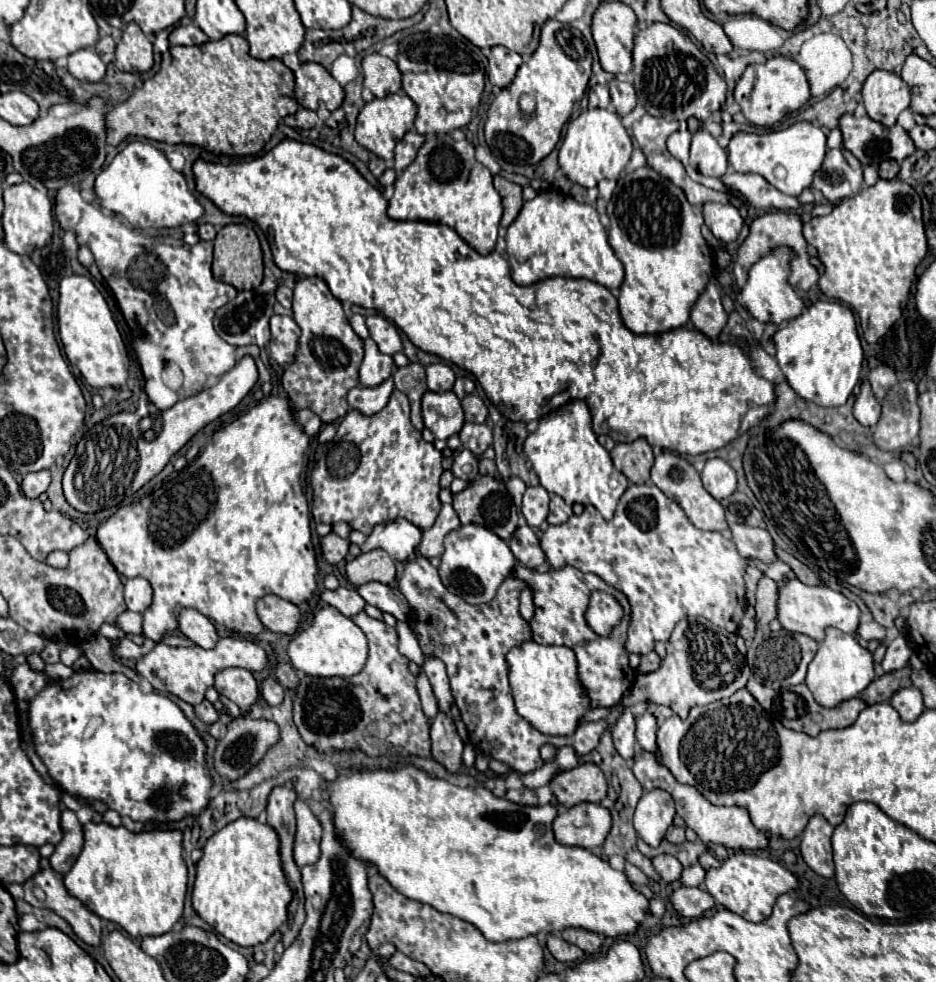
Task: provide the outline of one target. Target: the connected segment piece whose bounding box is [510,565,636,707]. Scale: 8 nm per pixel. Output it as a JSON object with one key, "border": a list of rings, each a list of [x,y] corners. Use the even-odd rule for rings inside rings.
{"border":[[[516,565],[510,573],[516,579],[522,579],[526,587],[530,587],[534,595],[534,617],[530,619],[532,639],[540,645],[566,645],[576,653],[576,659],[582,667],[588,667],[584,671],[578,671],[580,685],[586,689],[586,697],[590,699],[590,707],[612,707],[618,705],[622,695],[632,687],[634,683],[634,671],[628,665],[628,653],[626,653],[626,629],[630,623],[630,605],[628,599],[608,587],[598,575],[594,573],[582,573],[580,569],[566,565],[562,569],[550,569],[550,571],[536,571],[522,565]],[[592,591],[606,591],[610,593],[624,609],[624,619],[614,627],[610,637],[600,637],[592,629],[588,629],[586,623],[586,609],[588,609],[588,593]]]}

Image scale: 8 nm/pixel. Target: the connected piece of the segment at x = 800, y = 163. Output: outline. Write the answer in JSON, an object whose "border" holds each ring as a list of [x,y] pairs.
{"border":[[[800,121],[782,131],[770,131],[764,135],[738,133],[728,145],[728,161],[738,173],[758,173],[778,191],[798,197],[804,189],[812,187],[812,179],[822,167],[826,157],[826,135],[820,127]]]}

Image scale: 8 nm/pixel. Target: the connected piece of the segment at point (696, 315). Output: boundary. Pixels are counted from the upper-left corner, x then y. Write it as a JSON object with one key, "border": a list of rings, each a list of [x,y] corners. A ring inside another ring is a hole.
{"border":[[[716,277],[710,279],[702,295],[698,297],[696,305],[692,307],[690,319],[698,331],[702,331],[706,337],[716,339],[722,327],[728,321],[728,313],[722,307],[722,285]]]}

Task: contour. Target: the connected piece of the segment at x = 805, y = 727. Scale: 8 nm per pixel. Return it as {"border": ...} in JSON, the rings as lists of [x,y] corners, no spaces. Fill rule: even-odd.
{"border":[[[804,697],[804,699],[806,699],[806,713],[798,719],[786,719],[786,727],[808,733],[812,737],[818,735],[822,729],[824,731],[826,729],[846,729],[854,725],[854,719],[858,717],[858,713],[866,709],[866,703],[862,703],[862,699],[858,697],[848,699],[832,709],[820,707],[812,697]]]}

